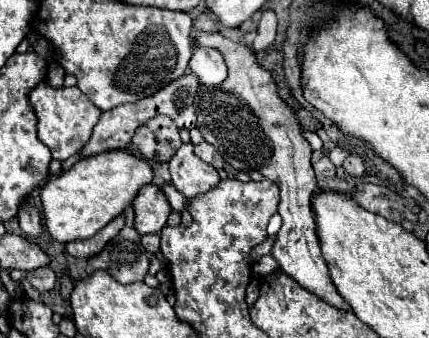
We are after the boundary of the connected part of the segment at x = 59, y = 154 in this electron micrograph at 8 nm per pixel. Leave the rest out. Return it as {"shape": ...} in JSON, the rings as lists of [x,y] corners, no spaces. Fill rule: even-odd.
{"shape":[[[40,82],[30,92],[30,104],[38,118],[38,138],[50,148],[52,158],[66,162],[70,156],[80,152],[92,136],[92,128],[100,118],[100,110],[76,88],[52,88],[48,82]]]}

